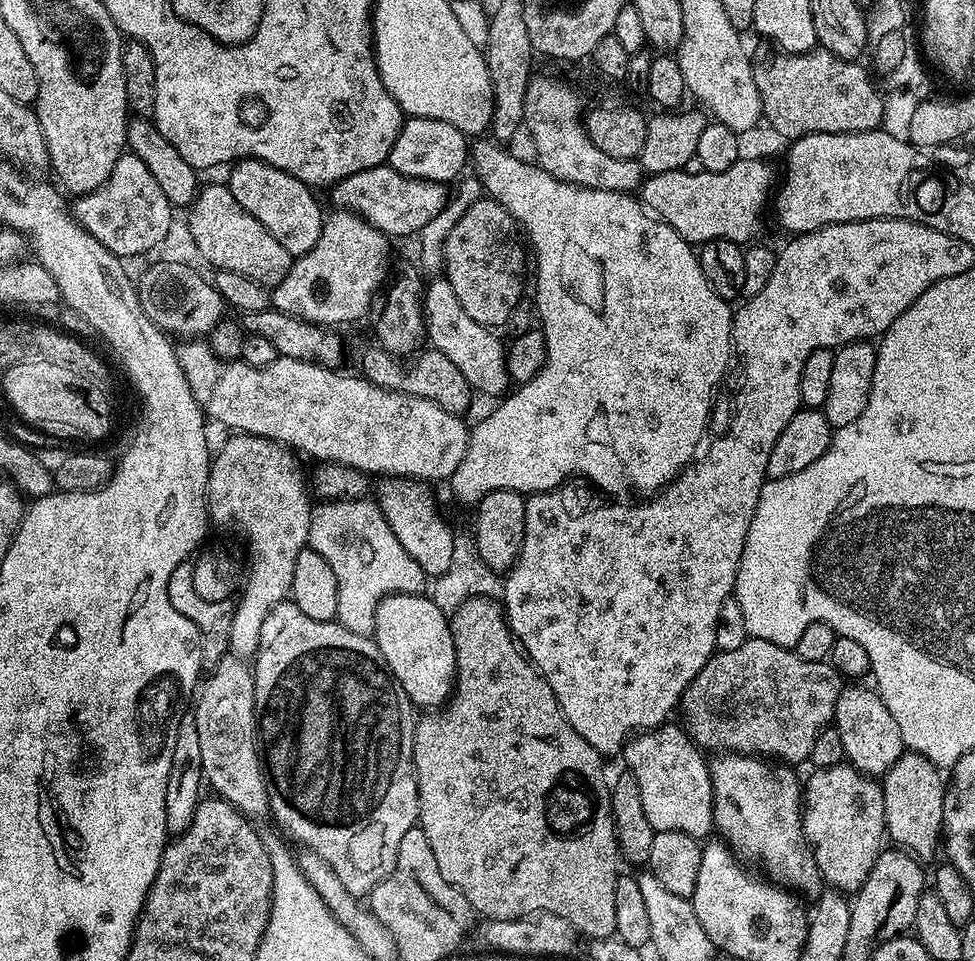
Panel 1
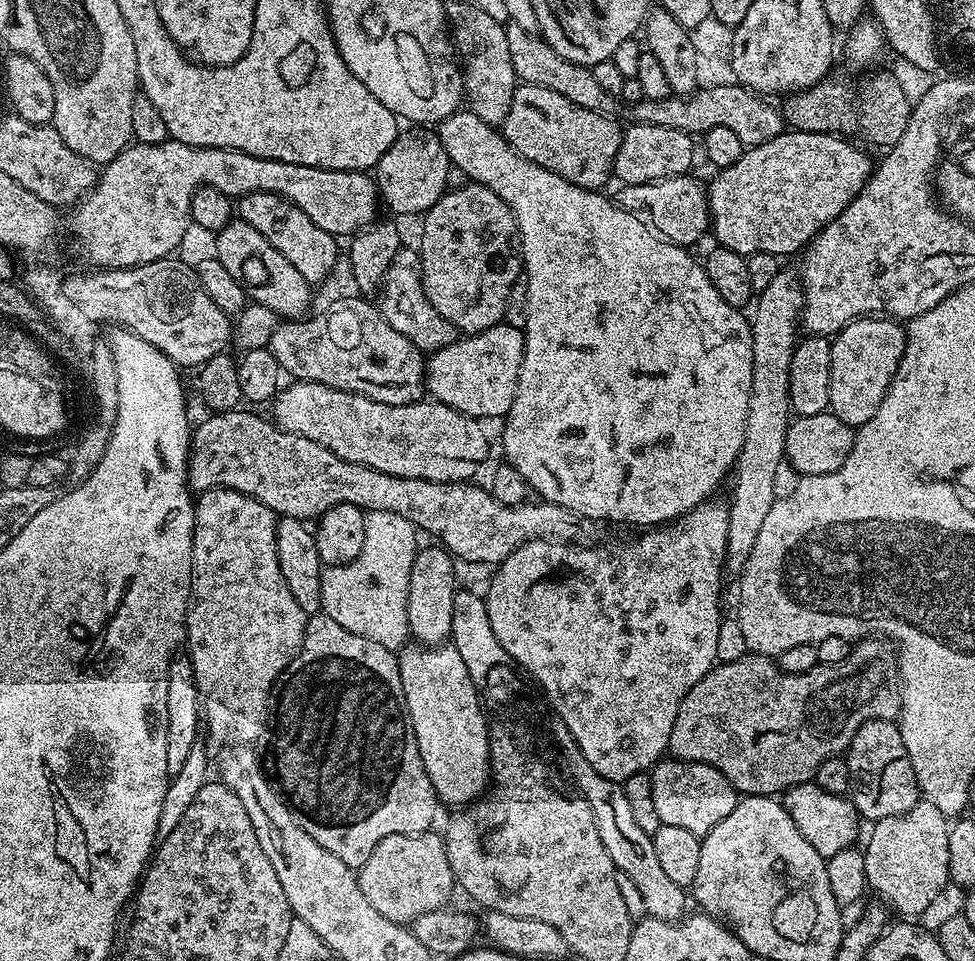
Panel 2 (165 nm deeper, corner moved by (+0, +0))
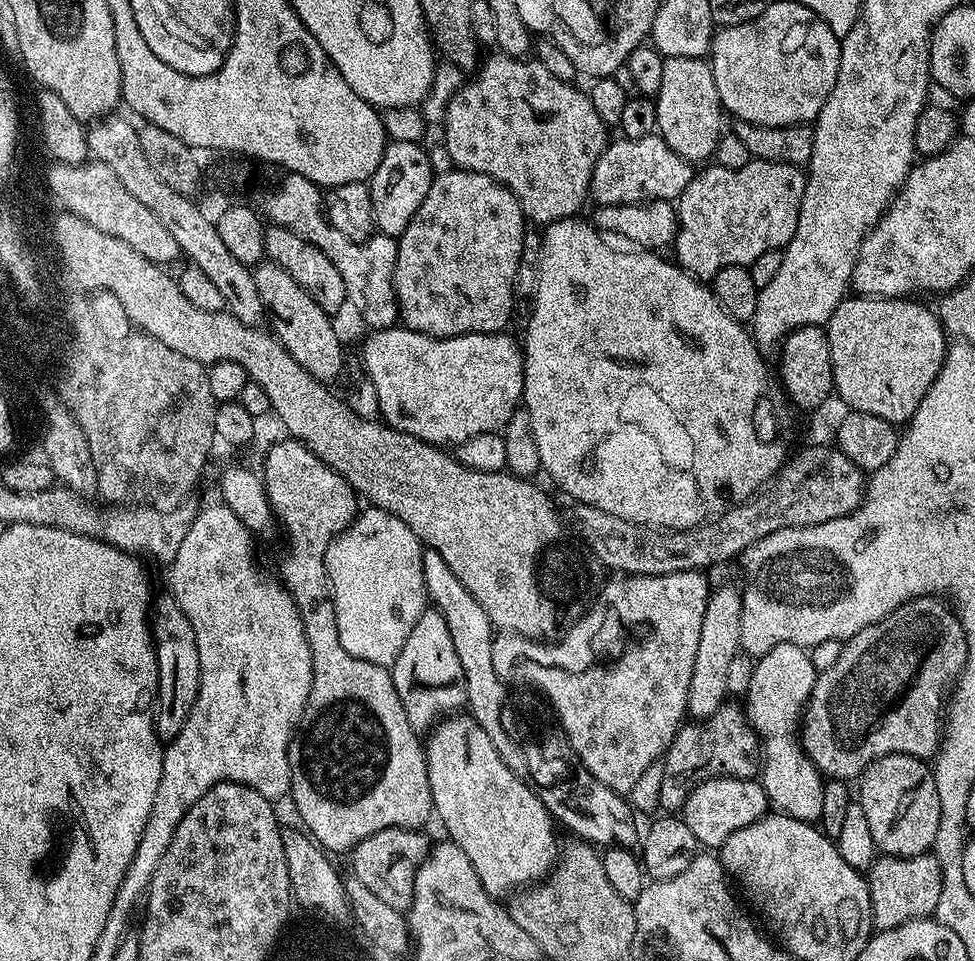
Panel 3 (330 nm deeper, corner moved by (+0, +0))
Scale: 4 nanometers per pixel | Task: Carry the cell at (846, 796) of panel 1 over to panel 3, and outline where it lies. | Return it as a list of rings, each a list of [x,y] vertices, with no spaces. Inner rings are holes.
[[[779,644],[766,654],[762,654],[754,663],[754,674],[750,677],[750,686],[742,707],[748,717],[748,724],[760,737],[762,745],[762,783],[764,793],[768,796],[769,805],[775,811],[790,818],[798,818],[807,824],[819,821],[822,814],[822,790],[825,777],[810,762],[810,758],[800,745],[799,733],[804,715],[804,707],[808,704],[810,694],[814,690],[814,682],[818,675],[814,662],[808,657],[809,649],[799,648],[796,644]]]

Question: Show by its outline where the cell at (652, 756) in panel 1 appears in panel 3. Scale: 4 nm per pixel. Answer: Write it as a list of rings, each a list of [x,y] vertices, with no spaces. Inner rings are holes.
[[[718,777],[717,780],[702,780],[684,800],[682,818],[690,826],[697,845],[708,850],[718,850],[742,826],[758,822],[769,811],[768,796],[764,793],[763,783],[759,779],[739,780],[738,778]]]

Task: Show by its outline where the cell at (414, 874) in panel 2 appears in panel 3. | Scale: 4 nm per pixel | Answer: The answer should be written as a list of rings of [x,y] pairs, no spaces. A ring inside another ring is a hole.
[[[387,828],[378,830],[378,834],[370,834],[370,838],[358,842],[350,853],[351,875],[357,876],[374,898],[382,898],[386,906],[406,910],[414,898],[418,870],[430,851],[430,839],[426,833],[415,828]]]

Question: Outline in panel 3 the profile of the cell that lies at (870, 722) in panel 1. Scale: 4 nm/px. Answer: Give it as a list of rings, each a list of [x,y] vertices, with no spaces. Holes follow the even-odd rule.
[[[890,754],[878,758],[858,778],[858,803],[866,813],[870,835],[874,837],[877,849],[886,856],[922,856],[931,849],[934,834],[938,834],[940,807],[938,786],[934,786],[932,769],[925,761],[906,754]]]

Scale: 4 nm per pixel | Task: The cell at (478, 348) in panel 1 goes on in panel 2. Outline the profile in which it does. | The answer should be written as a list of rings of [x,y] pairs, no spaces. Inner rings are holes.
[[[402,246],[398,254],[394,254],[394,262],[390,262],[390,270],[386,270],[386,278],[380,285],[378,307],[382,318],[386,318],[402,338],[410,338],[410,342],[425,354],[442,350],[458,339],[458,329],[446,322],[446,318],[442,318],[426,298],[420,273],[420,253],[415,247]]]

